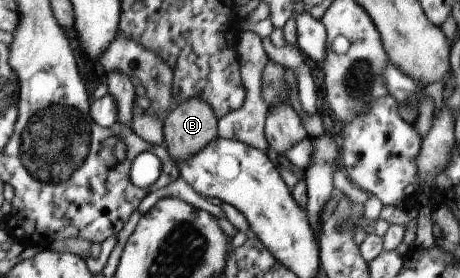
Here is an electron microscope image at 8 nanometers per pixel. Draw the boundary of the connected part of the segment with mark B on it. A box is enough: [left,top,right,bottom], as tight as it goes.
[163,99,219,162]

